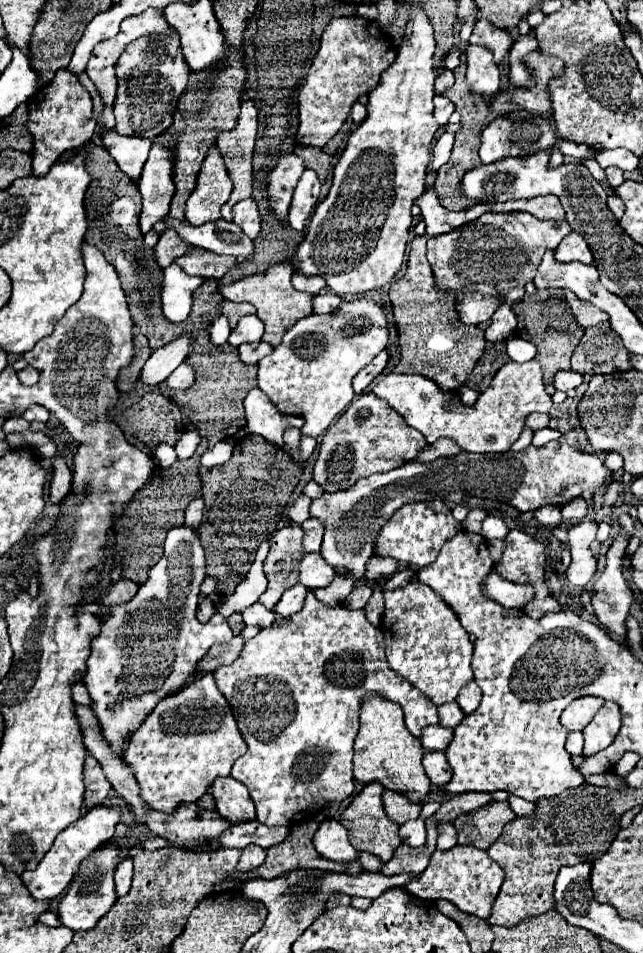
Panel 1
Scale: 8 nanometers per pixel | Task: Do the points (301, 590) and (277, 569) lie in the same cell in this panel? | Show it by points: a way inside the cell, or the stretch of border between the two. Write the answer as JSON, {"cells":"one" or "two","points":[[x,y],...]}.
{"cells":"two","points":[[274,610],[283,593],[298,582]]}

